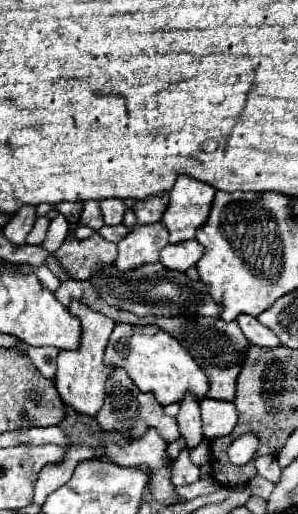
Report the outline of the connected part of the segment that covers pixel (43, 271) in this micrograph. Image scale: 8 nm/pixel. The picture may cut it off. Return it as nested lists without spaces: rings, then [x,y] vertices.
[[[42,264],[40,266],[29,266],[29,265],[23,265],[21,267],[21,271],[25,274],[28,273],[34,273],[39,277],[39,283],[43,283],[43,287],[47,287],[47,289],[57,289],[59,287],[59,279],[47,269],[47,266],[45,264]]]

